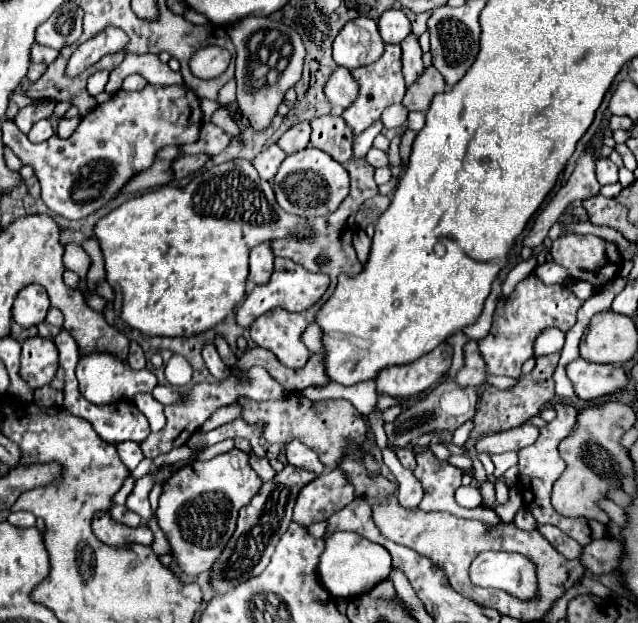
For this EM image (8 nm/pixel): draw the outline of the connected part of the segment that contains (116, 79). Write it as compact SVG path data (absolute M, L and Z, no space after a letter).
M128 53L124 57L124 61L120 63L120 67L116 67L110 73L110 81L106 85L106 91L116 93L122 87L124 77L128 77L132 73L142 75L152 85L182 85L184 83L182 75L174 73L166 63L162 63L158 59L158 55L154 55L154 53L146 53L146 55Z

